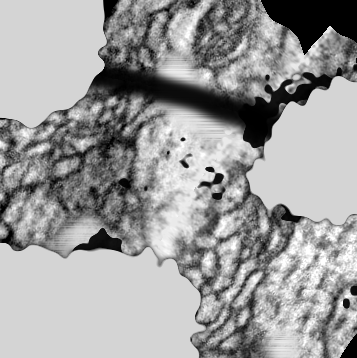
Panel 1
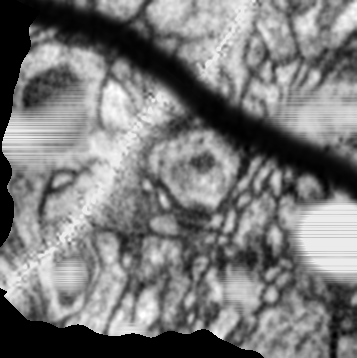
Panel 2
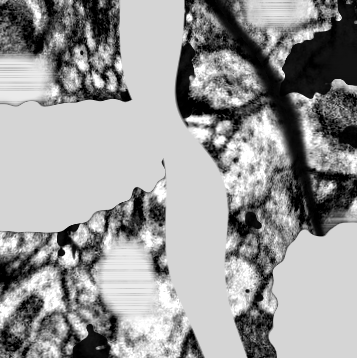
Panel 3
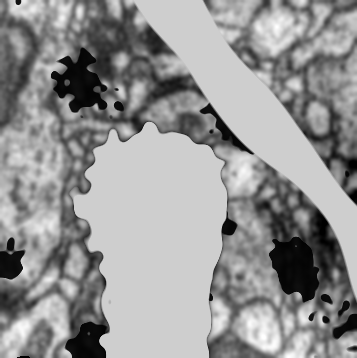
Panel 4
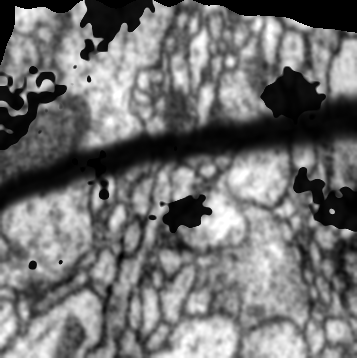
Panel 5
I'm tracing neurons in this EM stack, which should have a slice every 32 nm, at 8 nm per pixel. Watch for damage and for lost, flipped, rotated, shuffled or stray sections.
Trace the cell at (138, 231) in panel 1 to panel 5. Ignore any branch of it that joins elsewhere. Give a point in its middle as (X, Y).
(198, 303)

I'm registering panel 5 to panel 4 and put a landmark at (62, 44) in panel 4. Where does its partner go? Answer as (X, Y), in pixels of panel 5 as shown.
(122, 118)

